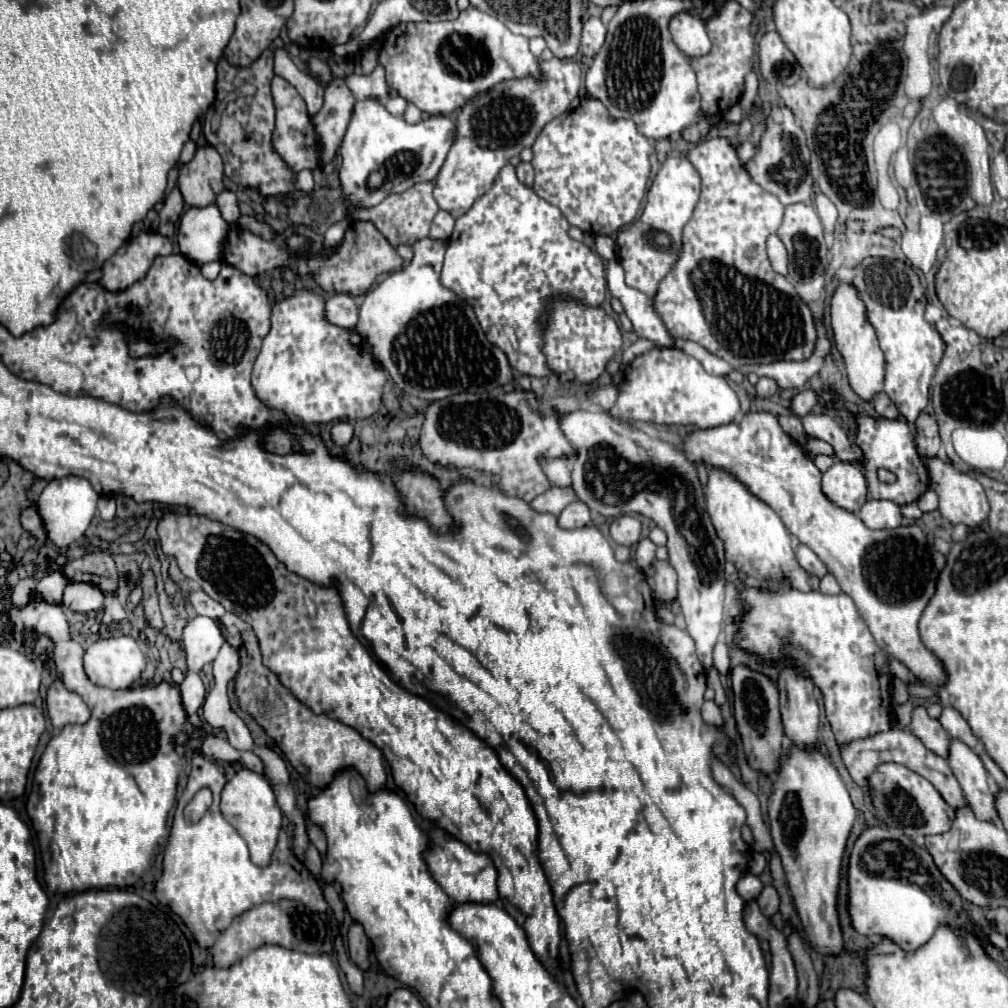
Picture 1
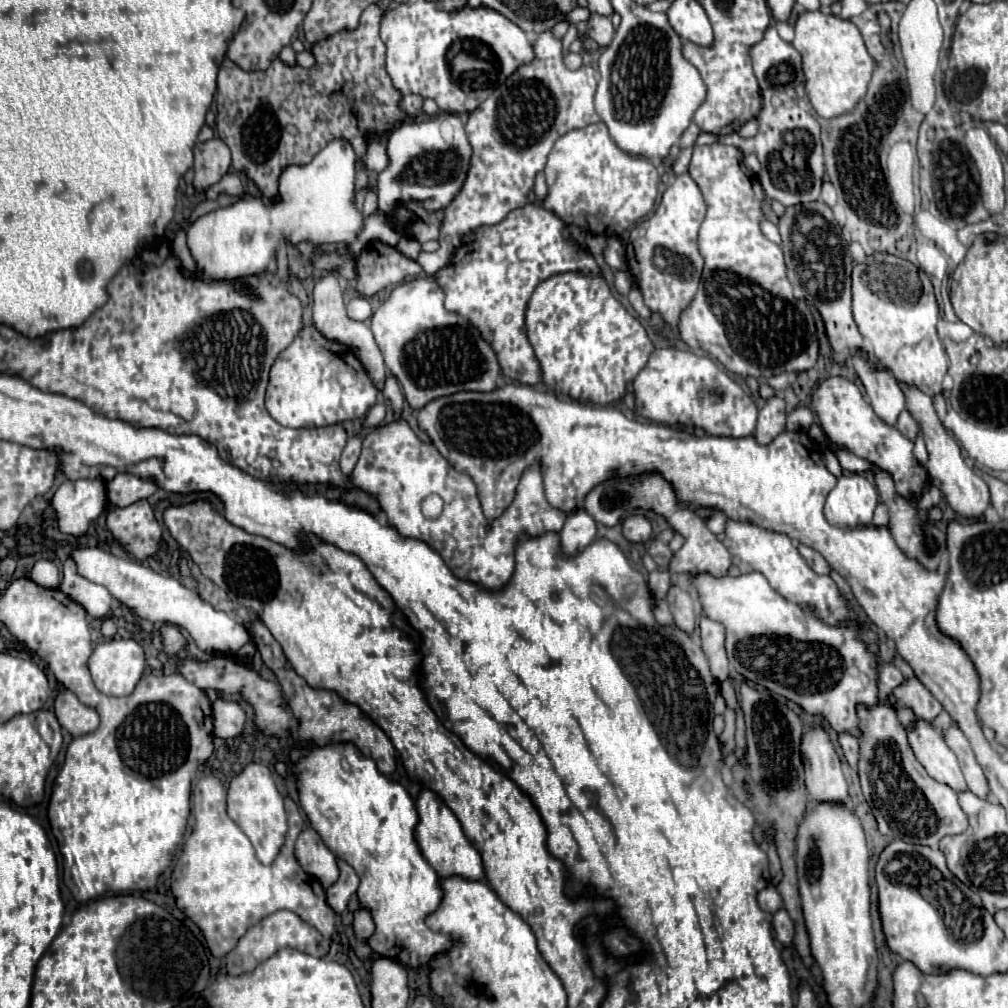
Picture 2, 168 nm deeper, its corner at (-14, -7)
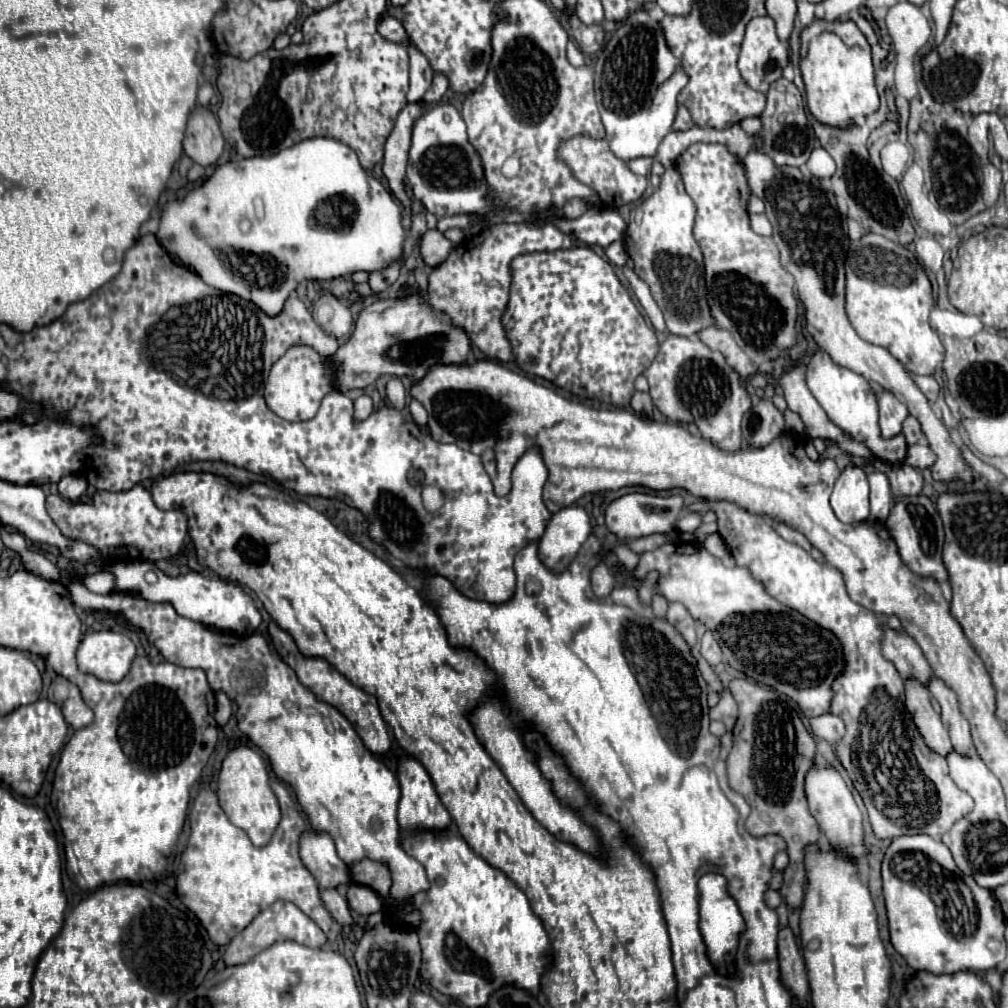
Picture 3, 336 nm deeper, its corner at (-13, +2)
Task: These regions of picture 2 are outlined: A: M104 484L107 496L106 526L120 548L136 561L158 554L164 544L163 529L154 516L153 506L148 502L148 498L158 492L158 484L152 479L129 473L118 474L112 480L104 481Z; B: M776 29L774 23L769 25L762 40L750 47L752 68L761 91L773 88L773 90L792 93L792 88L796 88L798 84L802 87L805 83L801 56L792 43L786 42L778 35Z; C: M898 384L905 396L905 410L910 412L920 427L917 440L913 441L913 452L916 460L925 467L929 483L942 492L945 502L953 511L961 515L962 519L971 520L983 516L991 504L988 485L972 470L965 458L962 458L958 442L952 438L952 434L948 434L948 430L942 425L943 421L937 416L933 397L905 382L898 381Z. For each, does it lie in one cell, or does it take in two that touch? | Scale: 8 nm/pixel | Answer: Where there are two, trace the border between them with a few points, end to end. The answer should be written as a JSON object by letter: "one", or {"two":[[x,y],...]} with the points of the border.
{"A":{"two":[[147,499],[138,499],[124,507],[116,505],[109,500],[107,501]]},"B":"one","C":{"two":[[920,431],[928,455],[925,466]]}}

